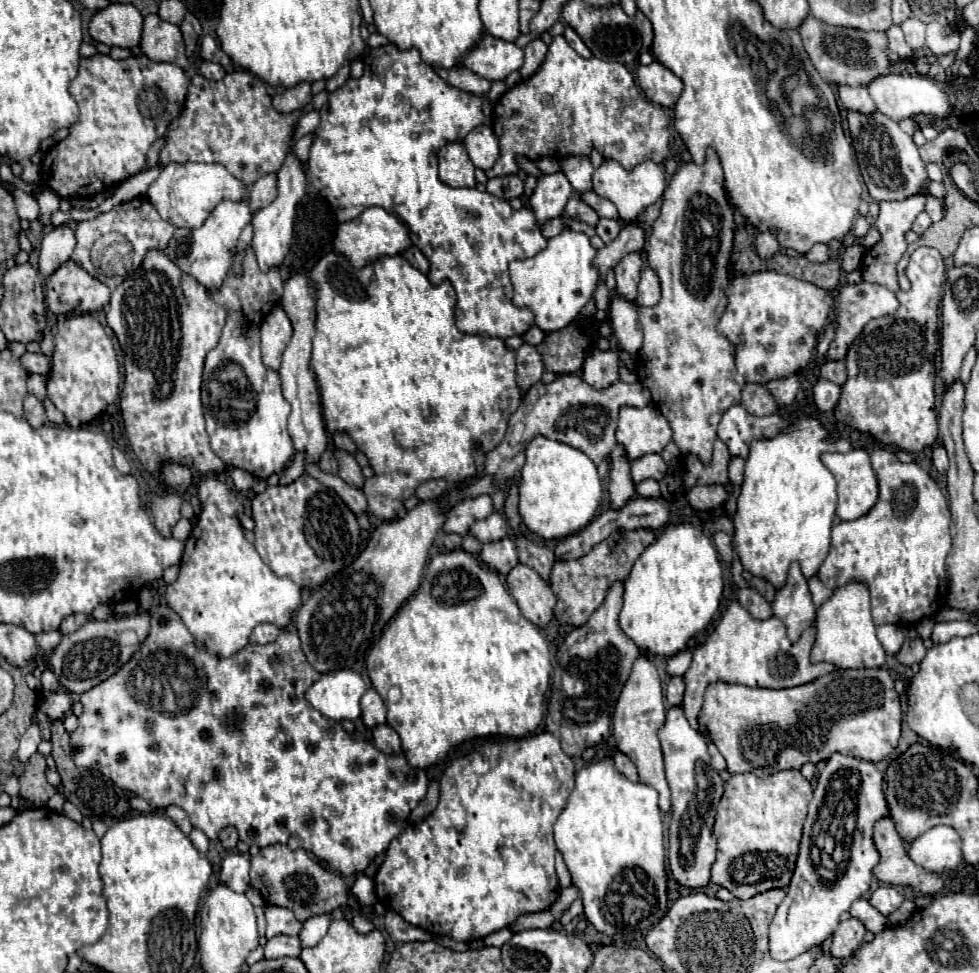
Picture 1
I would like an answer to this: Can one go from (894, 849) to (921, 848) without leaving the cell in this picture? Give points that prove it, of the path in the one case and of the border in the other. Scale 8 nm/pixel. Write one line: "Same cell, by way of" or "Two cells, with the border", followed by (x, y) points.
Two cells, with the border (908, 845), (909, 858), (917, 866), (921, 866), (927, 872), (945, 875)

